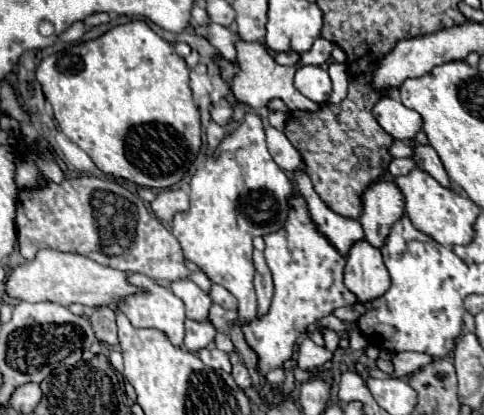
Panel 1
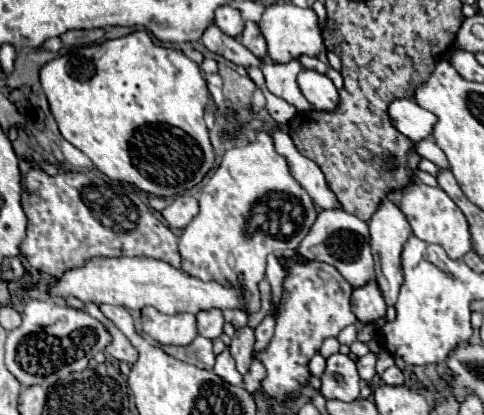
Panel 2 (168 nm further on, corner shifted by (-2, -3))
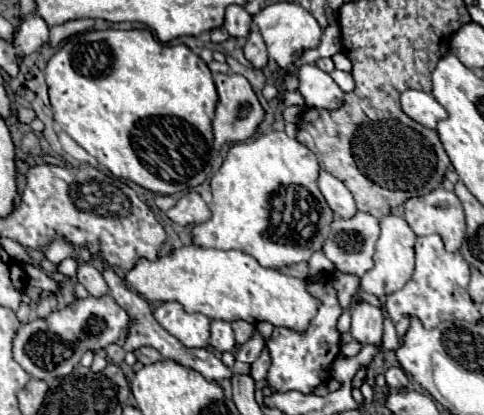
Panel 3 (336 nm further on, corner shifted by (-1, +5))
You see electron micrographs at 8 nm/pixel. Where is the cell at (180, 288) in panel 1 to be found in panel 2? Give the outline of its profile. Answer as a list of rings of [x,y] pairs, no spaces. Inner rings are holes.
[[[211,308],[211,310],[201,310],[195,314],[197,316],[197,330],[201,336],[207,336],[207,338],[217,338],[221,336],[223,332],[223,314],[221,310],[217,308]]]

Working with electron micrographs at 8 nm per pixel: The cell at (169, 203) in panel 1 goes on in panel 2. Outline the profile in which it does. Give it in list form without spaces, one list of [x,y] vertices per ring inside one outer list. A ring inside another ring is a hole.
[[[179,196],[167,208],[161,210],[171,228],[185,228],[197,216],[197,200],[193,196]]]

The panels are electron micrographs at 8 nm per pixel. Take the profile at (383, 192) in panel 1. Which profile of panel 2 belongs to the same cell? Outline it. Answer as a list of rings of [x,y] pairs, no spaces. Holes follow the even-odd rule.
[[[385,198],[379,204],[377,212],[371,216],[369,230],[371,230],[371,252],[373,252],[373,260],[375,260],[375,278],[377,278],[377,284],[383,292],[383,296],[385,296],[387,306],[393,306],[395,300],[397,300],[399,284],[403,280],[401,268],[399,268],[399,258],[401,258],[403,244],[411,236],[411,226],[409,226],[405,214],[399,210],[399,206],[395,206],[391,200]]]

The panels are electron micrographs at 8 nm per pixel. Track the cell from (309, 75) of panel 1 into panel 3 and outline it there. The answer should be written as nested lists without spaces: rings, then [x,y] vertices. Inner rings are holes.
[[[302,64],[298,68],[298,82],[298,90],[304,96],[308,108],[336,110],[344,102],[344,92],[340,86],[316,64]]]

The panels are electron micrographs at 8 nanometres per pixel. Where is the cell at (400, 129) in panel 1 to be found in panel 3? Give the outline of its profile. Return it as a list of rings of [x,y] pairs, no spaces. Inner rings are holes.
[[[404,90],[400,96],[400,104],[412,120],[418,120],[418,124],[426,128],[436,128],[438,120],[448,118],[446,108],[430,92],[424,90]]]

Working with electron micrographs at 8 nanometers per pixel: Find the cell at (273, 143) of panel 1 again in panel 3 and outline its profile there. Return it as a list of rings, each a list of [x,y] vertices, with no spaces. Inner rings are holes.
[[[322,172],[318,178],[318,186],[338,218],[352,218],[358,212],[356,202],[352,194],[348,192],[348,188],[340,180],[336,180],[332,174]]]

